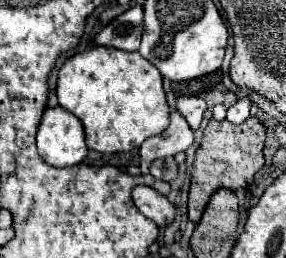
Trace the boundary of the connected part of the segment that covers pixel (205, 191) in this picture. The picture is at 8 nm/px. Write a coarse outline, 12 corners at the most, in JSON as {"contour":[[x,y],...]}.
{"contour":[[211,119],[195,153],[189,219],[213,191],[249,187],[267,127]]}

